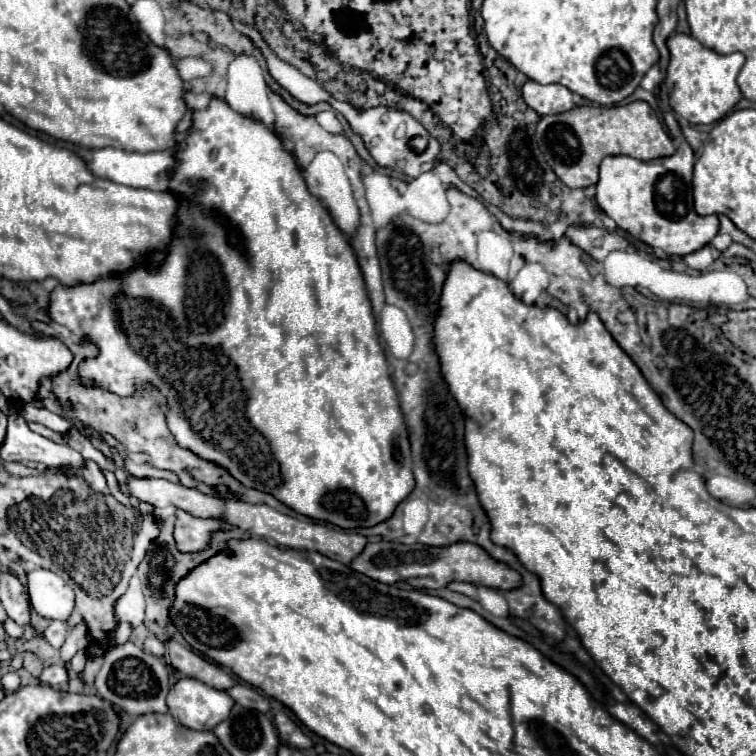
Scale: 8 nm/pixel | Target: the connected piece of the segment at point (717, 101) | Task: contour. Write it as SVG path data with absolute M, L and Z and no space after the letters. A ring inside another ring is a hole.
M673 33L667 39L667 47L671 53L671 61L667 67L667 89L669 89L669 103L673 111L687 119L693 125L709 125L727 115L737 101L741 99L741 91L735 83L737 73L745 63L743 53L719 55L707 47L703 47L697 39L683 33Z

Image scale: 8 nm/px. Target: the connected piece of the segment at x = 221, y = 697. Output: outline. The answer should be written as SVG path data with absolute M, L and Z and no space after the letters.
M189 677L179 679L167 697L167 707L173 719L195 731L213 731L227 719L233 705L235 701L225 691Z

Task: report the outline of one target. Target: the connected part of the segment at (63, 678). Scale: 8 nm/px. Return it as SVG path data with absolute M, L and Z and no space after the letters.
M49 665L39 675L39 683L49 685L49 687L61 687L67 683L67 669L63 665Z

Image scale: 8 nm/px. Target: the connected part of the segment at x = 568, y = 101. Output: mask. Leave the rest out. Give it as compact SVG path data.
M527 81L521 89L525 103L539 115L555 115L575 107L573 93L563 85L541 85L537 81Z

